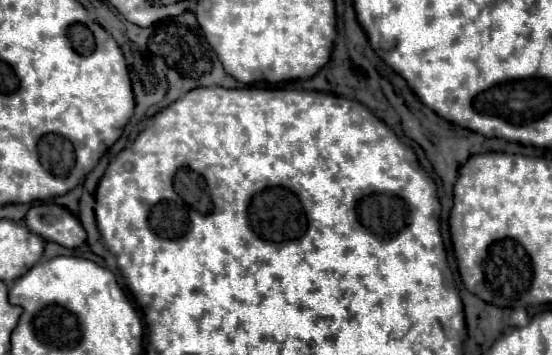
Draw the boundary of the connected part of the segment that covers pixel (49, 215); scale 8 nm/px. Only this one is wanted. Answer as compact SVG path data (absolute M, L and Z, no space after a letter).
M56 205L56 209L48 207L30 207L24 217L26 227L40 235L44 241L54 241L62 247L78 247L86 241L86 233L78 219L74 219L64 207Z

